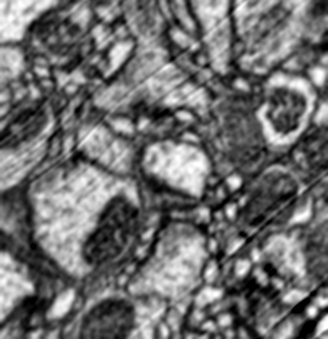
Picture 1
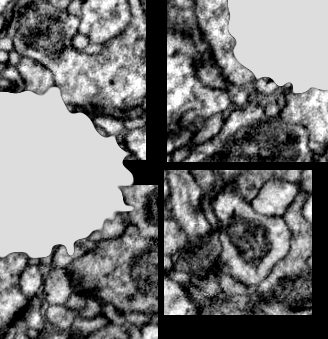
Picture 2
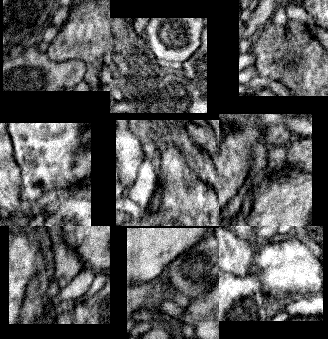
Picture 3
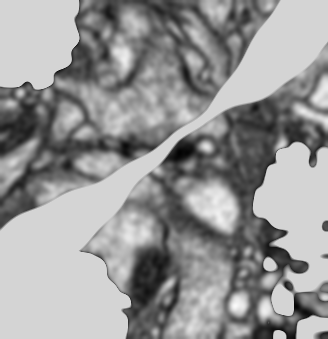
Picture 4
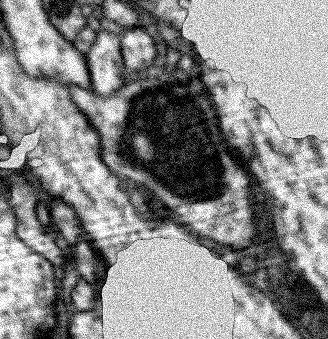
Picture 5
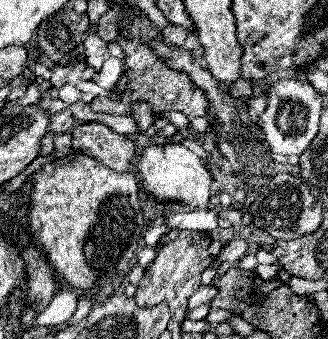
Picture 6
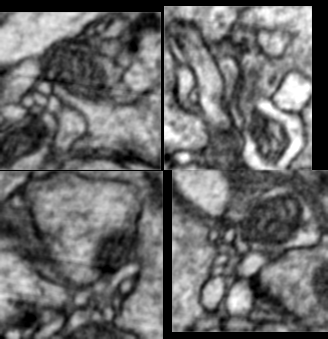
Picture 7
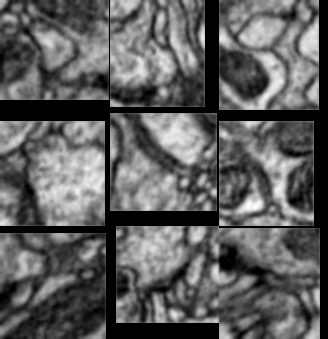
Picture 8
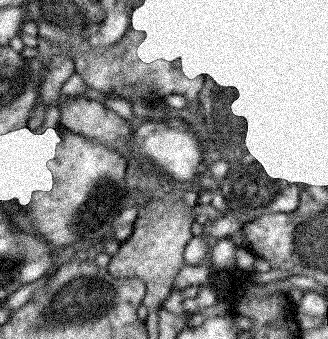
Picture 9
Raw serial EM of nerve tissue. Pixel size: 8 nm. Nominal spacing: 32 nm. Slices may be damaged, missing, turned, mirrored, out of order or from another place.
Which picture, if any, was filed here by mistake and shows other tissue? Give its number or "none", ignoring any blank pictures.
5

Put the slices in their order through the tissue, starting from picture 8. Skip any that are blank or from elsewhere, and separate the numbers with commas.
8, 2, 7, 4, 9, 1, 6, 3

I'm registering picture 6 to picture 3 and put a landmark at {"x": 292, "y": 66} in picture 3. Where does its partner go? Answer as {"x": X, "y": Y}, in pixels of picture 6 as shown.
{"x": 255, "y": 304}

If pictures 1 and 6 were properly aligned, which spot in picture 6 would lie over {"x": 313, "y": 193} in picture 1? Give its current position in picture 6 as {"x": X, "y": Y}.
{"x": 319, "y": 203}

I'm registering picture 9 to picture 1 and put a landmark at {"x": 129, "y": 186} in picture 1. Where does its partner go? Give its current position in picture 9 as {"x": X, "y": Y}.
{"x": 116, "y": 163}

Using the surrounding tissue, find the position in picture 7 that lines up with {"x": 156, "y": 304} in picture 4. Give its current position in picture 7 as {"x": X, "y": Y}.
{"x": 113, "y": 284}

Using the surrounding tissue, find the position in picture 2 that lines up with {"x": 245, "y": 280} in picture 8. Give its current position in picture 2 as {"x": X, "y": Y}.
{"x": 92, "y": 308}

